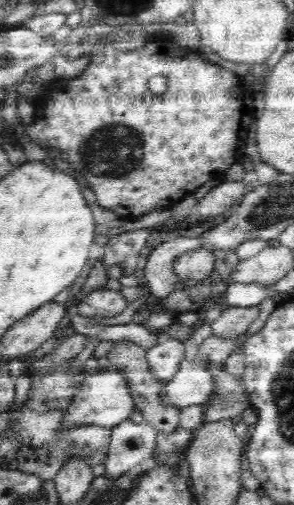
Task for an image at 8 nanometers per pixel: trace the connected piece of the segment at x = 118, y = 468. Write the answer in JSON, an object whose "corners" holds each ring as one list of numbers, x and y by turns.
{"corners":[[125,420,111,429,108,453,104,462,109,477,118,477,122,473,137,468,143,460,153,457,157,430,146,421,135,424]]}

